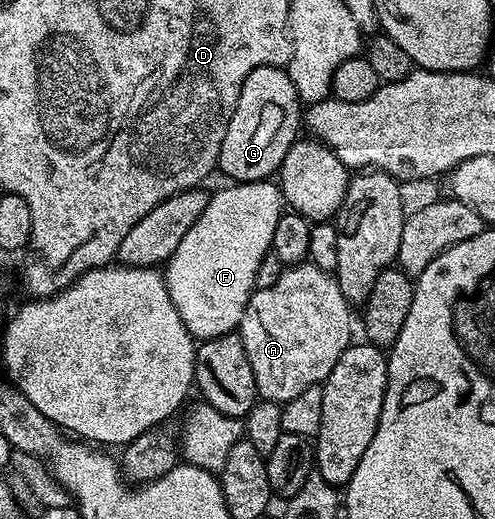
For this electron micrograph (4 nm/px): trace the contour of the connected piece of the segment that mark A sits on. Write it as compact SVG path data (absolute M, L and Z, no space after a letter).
M311 263L287 266L284 273L278 275L278 283L256 289L246 303L238 332L254 371L257 394L263 400L283 403L294 399L294 395L302 395L306 387L323 383L330 371L334 371L334 363L338 363L340 356L353 344L352 309L353 306L342 295L342 287L338 287L335 276Z

